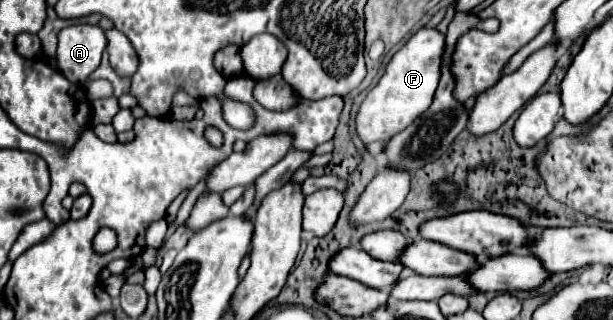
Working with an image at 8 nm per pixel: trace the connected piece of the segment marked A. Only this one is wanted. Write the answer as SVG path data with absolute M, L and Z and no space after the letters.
M70 25L70 27L64 27L58 33L58 55L56 55L58 69L62 71L62 75L70 83L82 85L88 79L88 75L100 65L106 43L108 43L106 33L98 25Z

